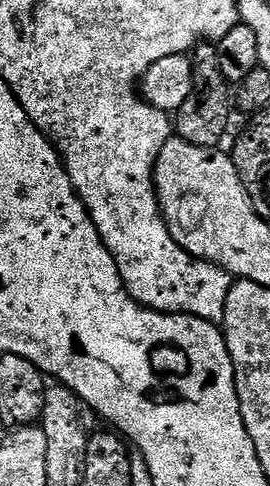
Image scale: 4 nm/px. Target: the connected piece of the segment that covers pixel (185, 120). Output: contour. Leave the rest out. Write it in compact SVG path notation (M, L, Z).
M201 42L196 45L193 89L174 116L175 135L181 140L203 148L214 148L221 143L219 140L227 134L228 123L232 120L232 112L234 113L234 92L222 74L216 49L217 45L212 42Z

